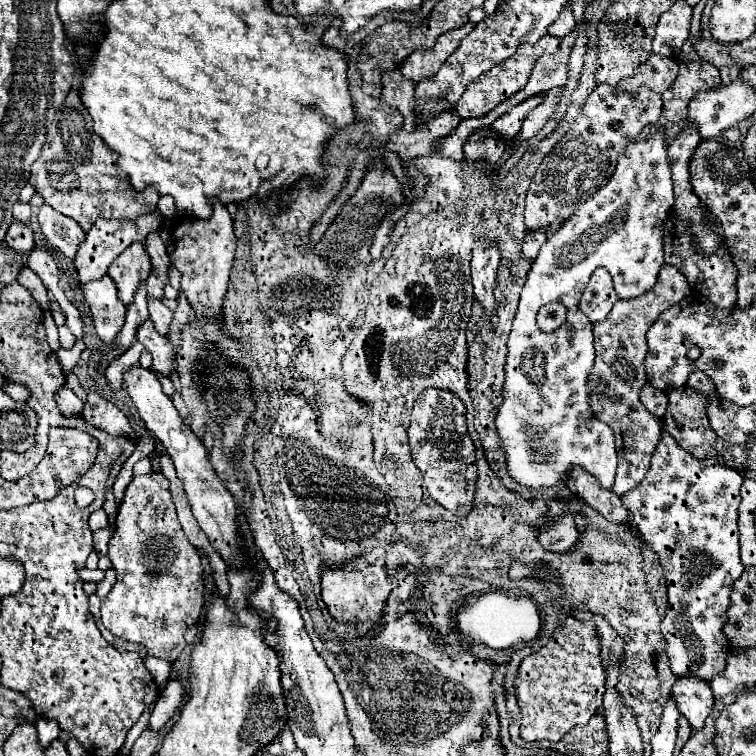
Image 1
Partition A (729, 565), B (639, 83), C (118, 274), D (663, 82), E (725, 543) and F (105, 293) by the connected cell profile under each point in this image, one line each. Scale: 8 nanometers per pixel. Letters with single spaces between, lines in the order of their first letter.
A E
B D
C
F

